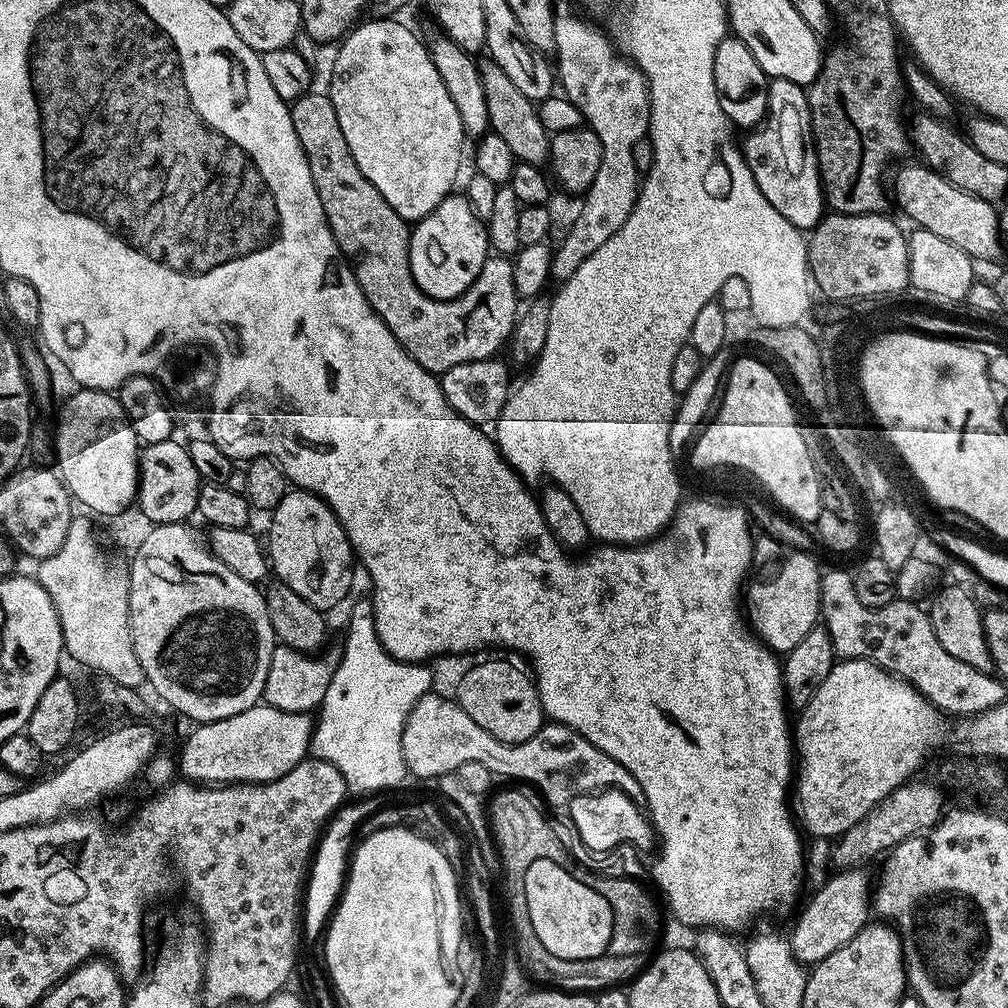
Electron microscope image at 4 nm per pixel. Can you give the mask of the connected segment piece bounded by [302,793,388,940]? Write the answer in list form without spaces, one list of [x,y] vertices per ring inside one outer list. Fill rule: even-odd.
[[[375,793],[357,799],[360,801],[352,805],[350,805],[351,803],[343,805],[325,827],[313,853],[302,902],[302,930],[303,933],[306,932],[308,939],[314,940],[317,938],[318,940],[321,937],[327,920],[331,917],[334,907],[339,901],[346,878],[352,836],[355,837],[357,828],[365,817],[377,812],[379,808],[387,807],[388,800],[386,799],[388,798],[385,793]]]

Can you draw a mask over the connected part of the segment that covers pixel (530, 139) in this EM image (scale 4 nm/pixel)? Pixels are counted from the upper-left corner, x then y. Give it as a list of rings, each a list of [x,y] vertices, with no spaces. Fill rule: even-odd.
[[[491,58],[483,59],[476,60],[476,69],[482,78],[482,90],[486,94],[489,129],[496,132],[498,138],[506,141],[506,146],[510,146],[517,161],[543,165],[548,158],[550,134],[542,126],[537,105],[530,98],[526,98],[526,94],[522,94],[518,86],[514,86],[514,81],[502,71],[502,66],[498,66],[498,62]]]

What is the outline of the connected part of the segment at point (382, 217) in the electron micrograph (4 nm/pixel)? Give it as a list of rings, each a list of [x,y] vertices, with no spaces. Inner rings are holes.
[[[309,90],[304,95],[291,101],[290,111],[292,113],[292,121],[294,122],[294,134],[298,134],[298,142],[302,142],[302,150],[306,154],[306,162],[310,162],[310,178],[314,178],[314,190],[318,190],[318,198],[322,198],[322,210],[326,214],[326,222],[330,226],[330,230],[334,234],[334,238],[338,242],[340,252],[344,255],[344,259],[348,261],[348,265],[352,267],[352,273],[356,276],[358,286],[362,290],[362,294],[366,294],[366,298],[370,302],[370,306],[376,311],[382,322],[386,322],[386,326],[394,334],[394,338],[402,347],[410,354],[410,358],[414,358],[414,362],[418,362],[425,368],[427,372],[433,374],[442,374],[446,370],[450,370],[459,364],[466,362],[474,362],[475,360],[491,360],[497,355],[496,352],[500,347],[502,349],[509,343],[513,328],[518,319],[518,310],[516,312],[516,300],[518,301],[518,289],[514,284],[514,270],[512,269],[512,260],[507,256],[499,254],[489,255],[488,261],[482,266],[482,270],[478,274],[478,278],[468,287],[460,296],[456,296],[452,300],[436,300],[433,296],[427,296],[414,282],[412,271],[410,270],[410,258],[408,257],[408,238],[410,235],[409,221],[402,217],[392,209],[390,202],[386,202],[386,198],[382,198],[382,194],[378,194],[378,190],[374,190],[374,186],[366,178],[366,174],[362,174],[362,170],[358,170],[358,162],[354,162],[354,158],[350,154],[350,146],[346,146],[346,137],[342,135],[342,126],[338,123],[338,114],[334,114],[334,106],[332,100],[323,91]]]

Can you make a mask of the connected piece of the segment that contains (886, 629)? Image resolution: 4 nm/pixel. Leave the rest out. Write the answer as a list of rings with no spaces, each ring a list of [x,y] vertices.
[[[825,571],[820,578],[820,611],[823,627],[832,635],[837,657],[873,660],[879,668],[911,684],[949,717],[977,716],[1006,699],[1005,685],[999,679],[946,654],[942,642],[938,642],[938,634],[934,634],[927,611],[919,603],[897,598],[881,608],[867,608],[858,602],[854,582],[847,571]]]

